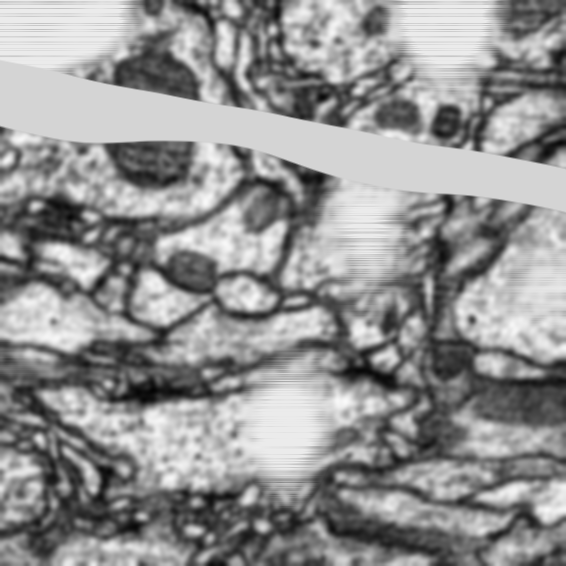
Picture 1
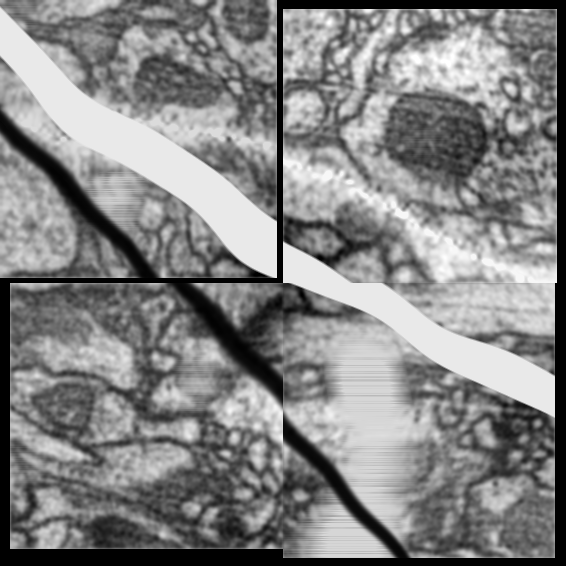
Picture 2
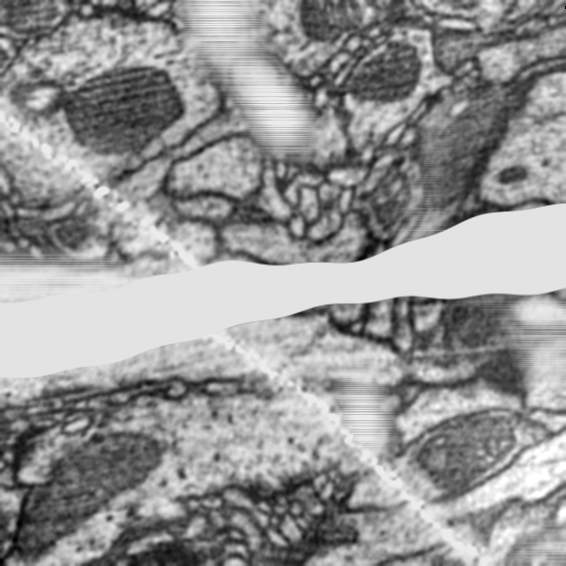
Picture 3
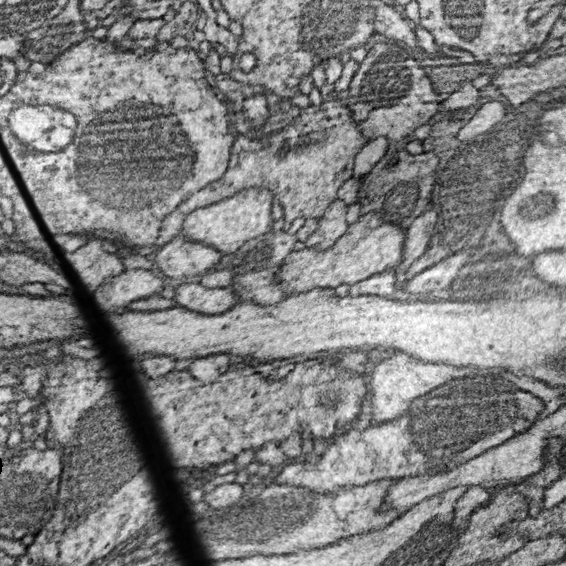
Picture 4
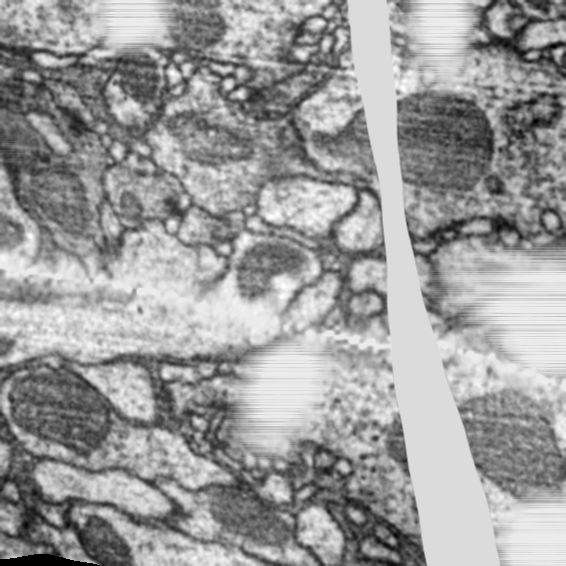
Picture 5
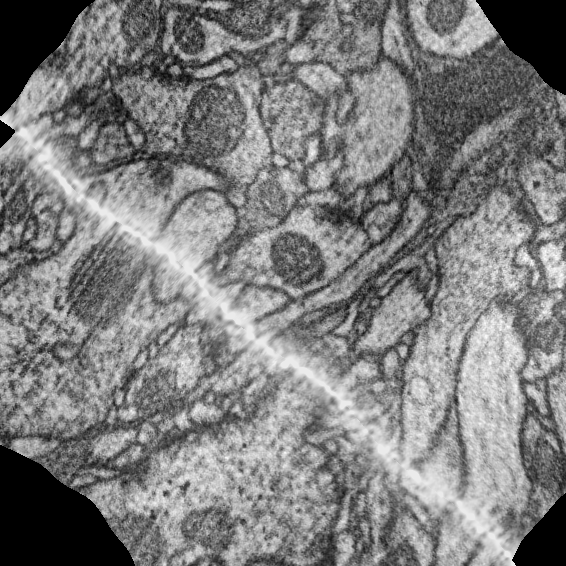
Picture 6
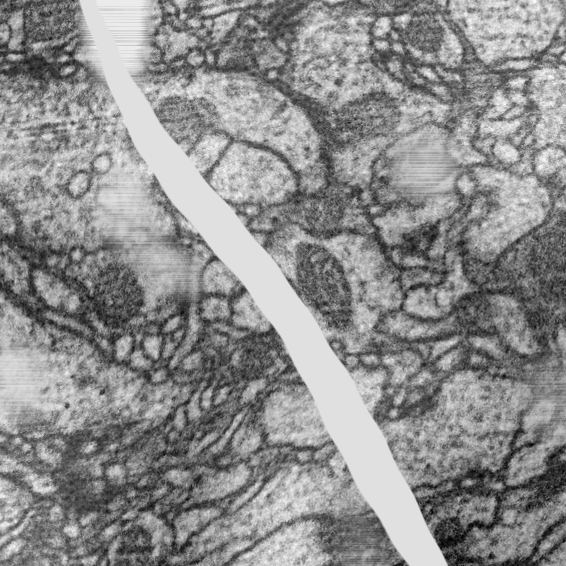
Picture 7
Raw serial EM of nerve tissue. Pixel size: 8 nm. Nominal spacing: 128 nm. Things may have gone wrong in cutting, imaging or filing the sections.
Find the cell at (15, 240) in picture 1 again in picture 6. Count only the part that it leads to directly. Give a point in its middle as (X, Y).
(174, 371)

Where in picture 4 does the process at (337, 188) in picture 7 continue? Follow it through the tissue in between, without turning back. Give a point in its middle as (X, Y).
(332, 228)

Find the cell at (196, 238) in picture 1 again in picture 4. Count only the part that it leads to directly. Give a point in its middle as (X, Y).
(238, 220)

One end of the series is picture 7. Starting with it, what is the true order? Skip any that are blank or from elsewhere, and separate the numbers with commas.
7, 6, 5, 4, 3, 2, 1

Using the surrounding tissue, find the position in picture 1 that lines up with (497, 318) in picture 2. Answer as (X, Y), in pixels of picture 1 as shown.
(70, 340)

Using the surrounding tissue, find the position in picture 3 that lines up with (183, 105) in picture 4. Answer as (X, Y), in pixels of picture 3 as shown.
(180, 64)

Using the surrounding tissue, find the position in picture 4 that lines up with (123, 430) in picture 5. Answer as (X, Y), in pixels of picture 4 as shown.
(395, 432)

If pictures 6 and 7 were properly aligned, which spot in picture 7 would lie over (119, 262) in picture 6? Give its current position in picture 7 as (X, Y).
(183, 121)

